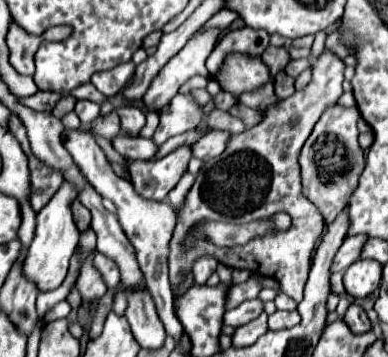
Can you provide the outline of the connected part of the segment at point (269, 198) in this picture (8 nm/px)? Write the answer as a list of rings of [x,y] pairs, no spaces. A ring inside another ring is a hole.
[[[325,50],[313,66],[311,82],[303,90],[279,100],[277,104],[271,104],[261,124],[243,134],[231,136],[227,150],[221,156],[203,164],[195,178],[195,184],[185,198],[183,208],[179,210],[177,228],[171,238],[169,276],[173,286],[177,284],[177,278],[181,278],[179,274],[183,270],[191,270],[195,258],[211,254],[221,264],[227,264],[231,268],[249,270],[259,276],[269,276],[277,280],[281,284],[281,292],[291,296],[295,302],[301,302],[311,258],[315,252],[315,242],[317,238],[321,238],[325,222],[317,206],[313,206],[313,202],[309,202],[301,192],[301,172],[297,158],[303,142],[311,134],[323,110],[335,104],[343,94],[343,70],[345,64],[335,54]],[[207,210],[227,210],[225,216],[231,222],[253,222],[257,220],[255,210],[273,210],[273,214],[285,212],[291,216],[291,228],[283,232],[271,230],[271,234],[257,236],[245,246],[231,248],[219,248],[213,246],[209,240],[199,238],[191,244],[189,252],[183,252],[183,242],[187,240],[187,234],[199,224],[207,222]]]

